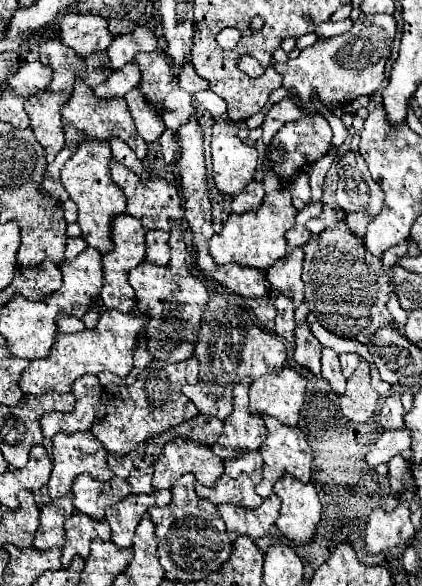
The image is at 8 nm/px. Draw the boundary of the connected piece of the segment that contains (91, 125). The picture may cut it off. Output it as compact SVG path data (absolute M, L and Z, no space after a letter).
M77 79L75 81L75 89L73 89L73 95L69 99L69 103L63 107L63 127L65 127L65 147L57 153L55 161L49 163L47 171L45 171L45 179L43 179L43 187L51 193L51 197L55 197L57 201L65 201L67 199L67 191L59 179L59 173L63 169L63 163L77 151L77 145L81 141L87 141L87 139L99 139L99 141L109 141L111 137L119 137L123 139L135 153L137 157L143 161L145 155L147 155L147 143L135 133L135 125L133 125L133 119L129 115L129 109L127 109L127 103L125 99L109 99L109 101L103 101L103 99L95 99L93 91L81 81Z

